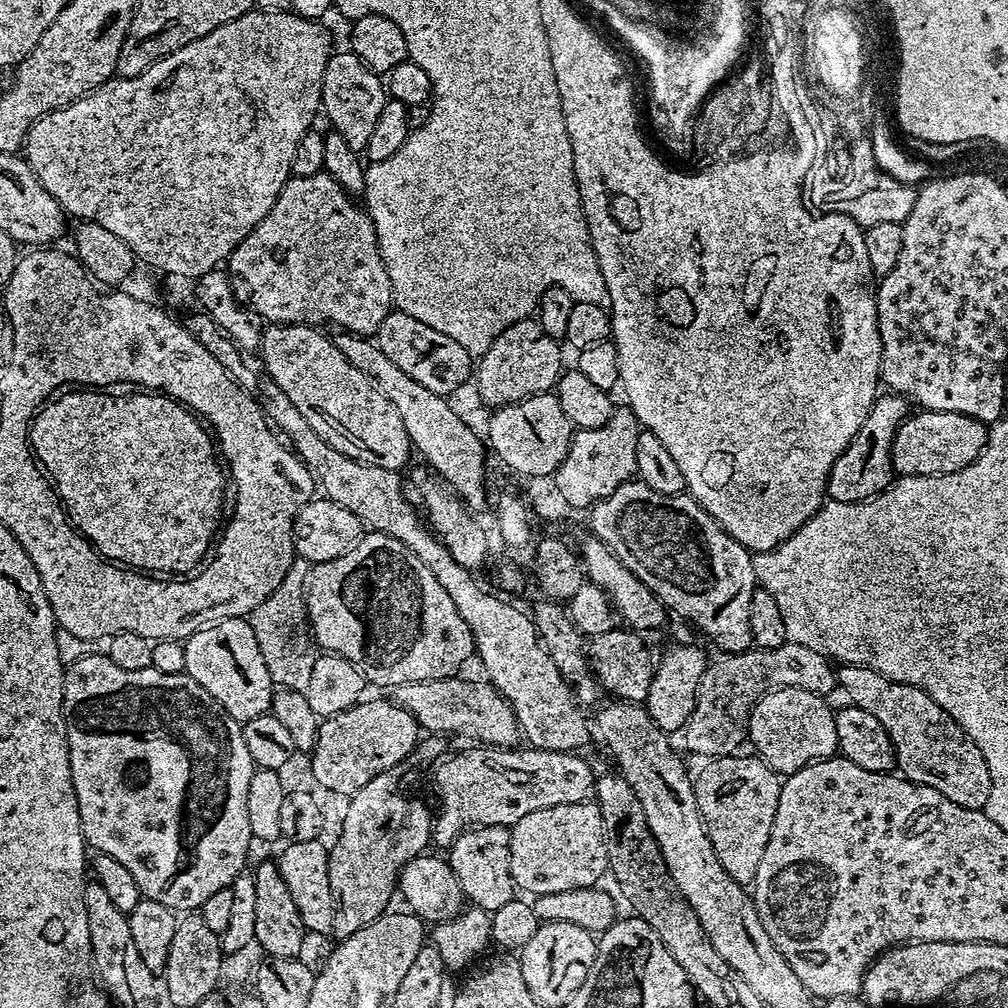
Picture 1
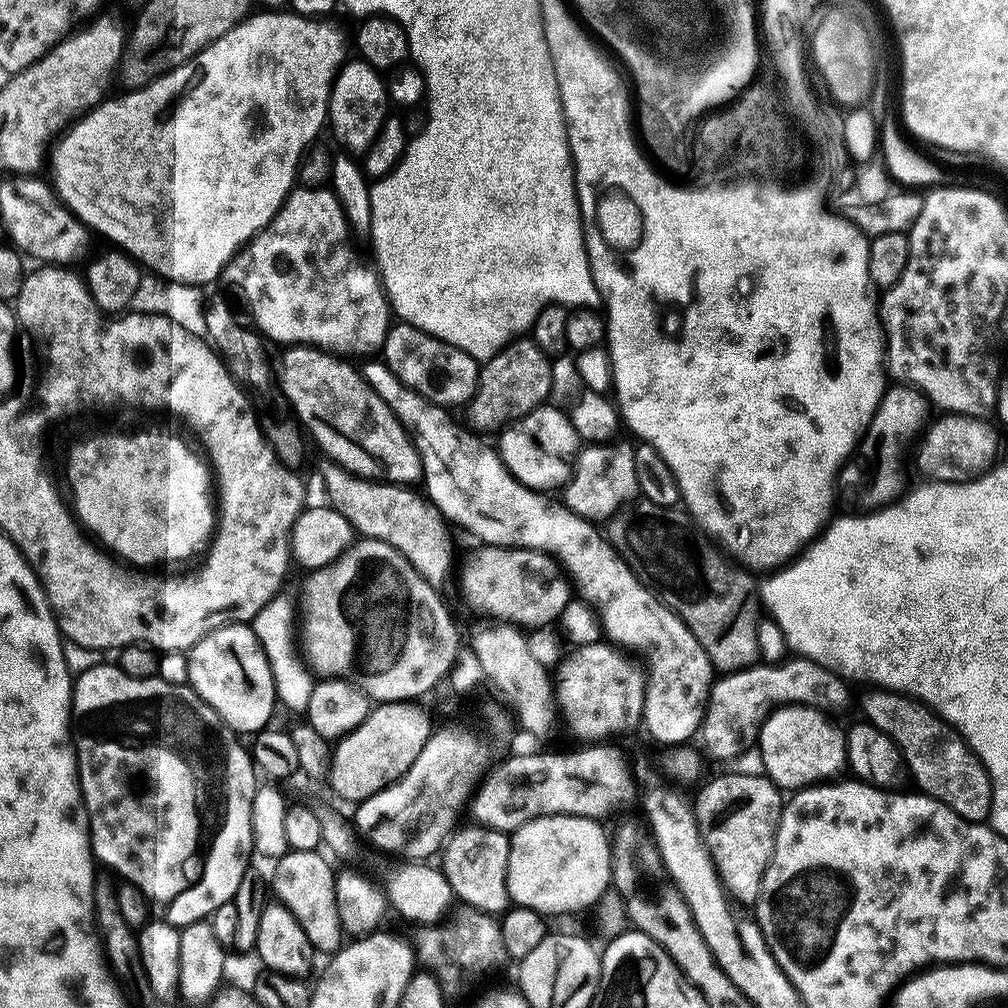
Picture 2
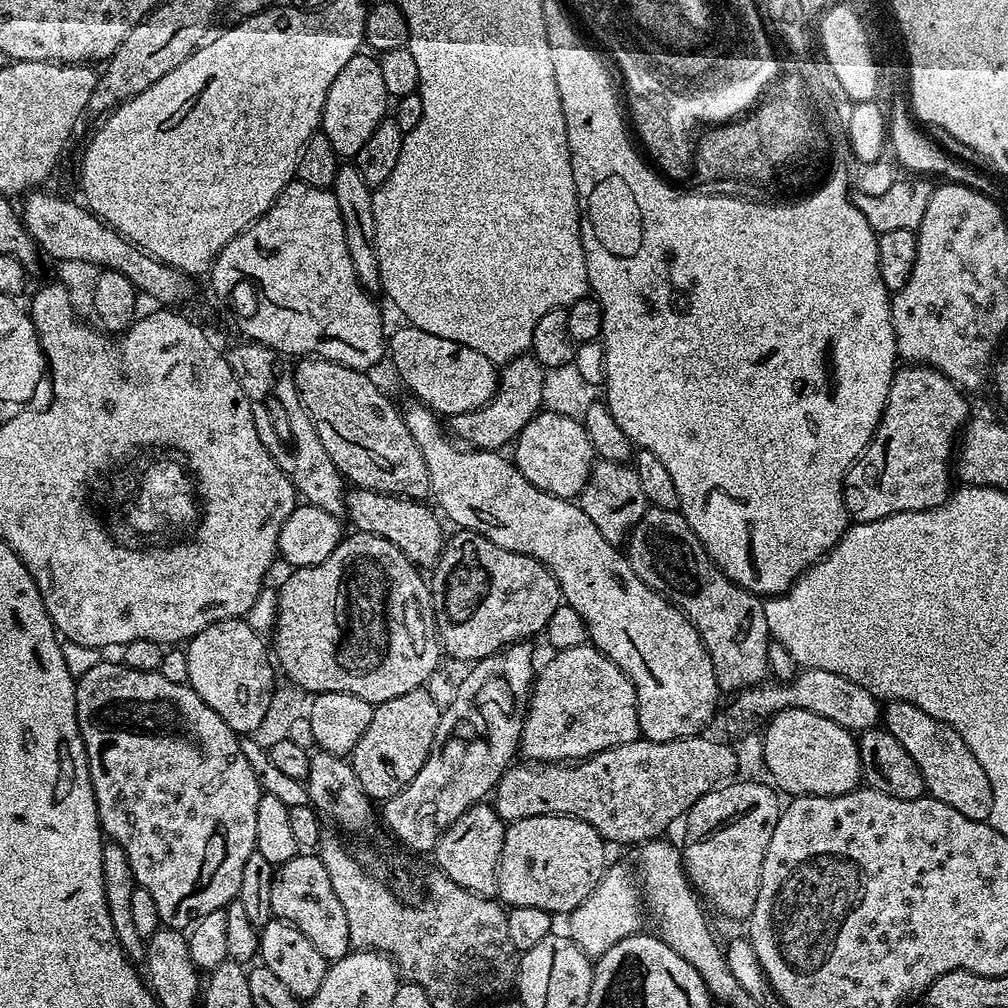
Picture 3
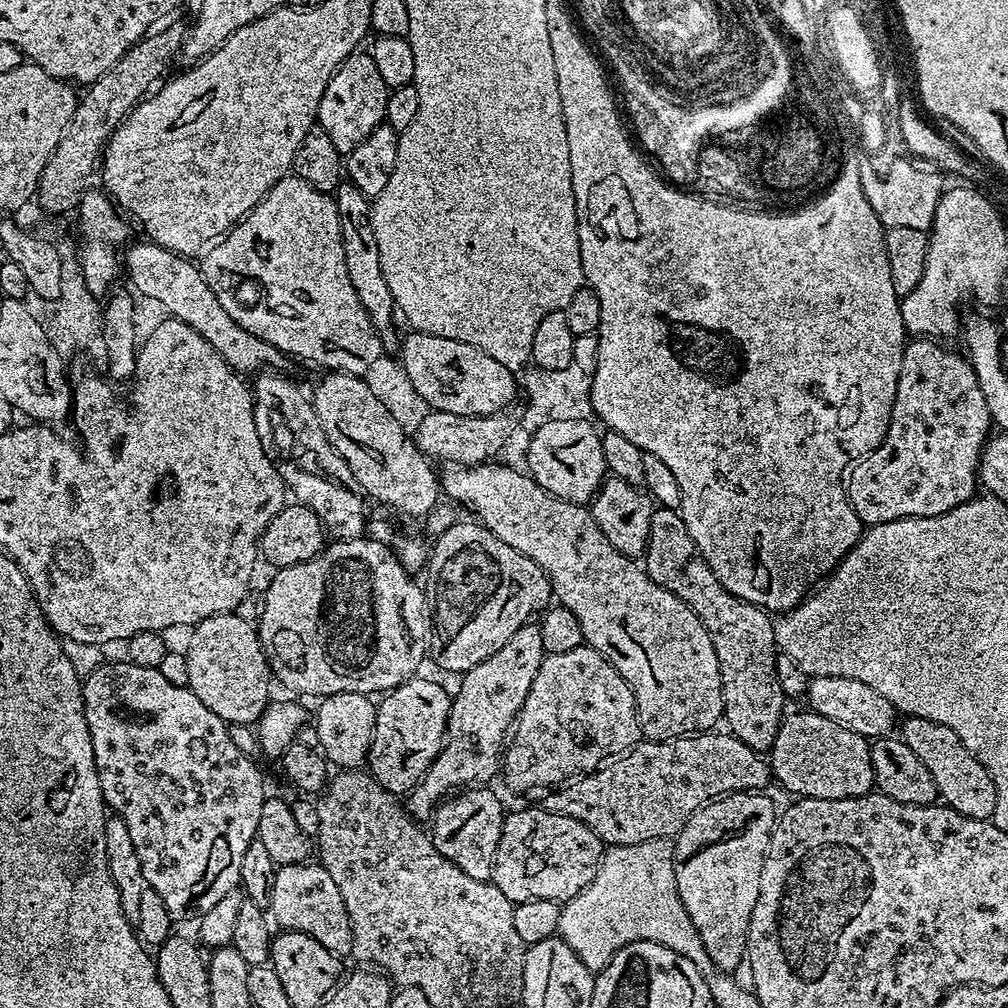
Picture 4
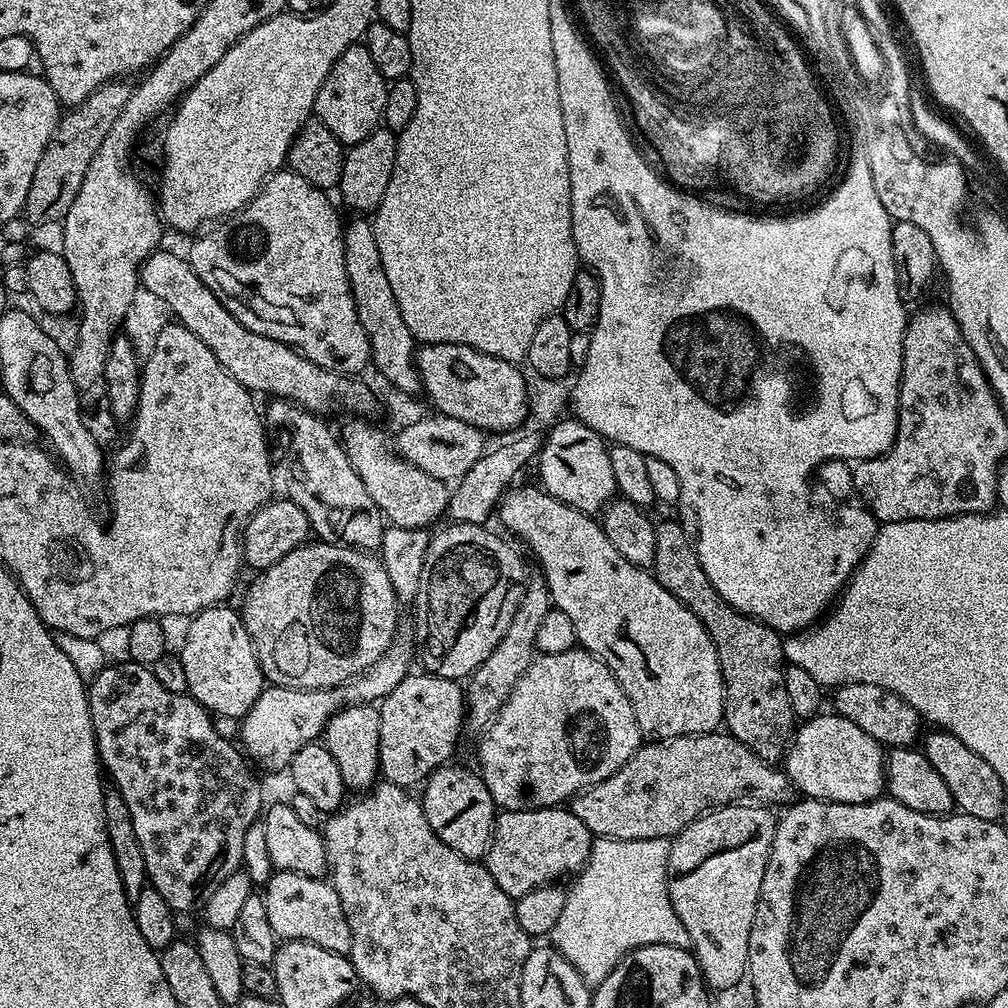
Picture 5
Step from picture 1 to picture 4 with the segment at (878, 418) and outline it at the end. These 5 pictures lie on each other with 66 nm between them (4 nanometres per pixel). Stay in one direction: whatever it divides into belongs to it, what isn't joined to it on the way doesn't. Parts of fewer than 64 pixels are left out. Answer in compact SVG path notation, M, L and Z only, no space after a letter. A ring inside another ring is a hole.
M912 338L905 343L884 440L873 452L855 461L847 473L846 495L861 525L892 522L907 516L937 516L977 495L980 451L993 431L992 415L986 410L986 398L982 386L978 386L971 360L940 344L943 343L936 338Z

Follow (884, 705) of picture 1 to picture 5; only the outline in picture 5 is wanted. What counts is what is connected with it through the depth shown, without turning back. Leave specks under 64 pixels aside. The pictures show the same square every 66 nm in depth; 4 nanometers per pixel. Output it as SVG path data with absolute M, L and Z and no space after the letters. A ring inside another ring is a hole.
M932 730L932 733L925 735L922 740L922 751L924 757L938 770L942 782L946 782L947 788L952 795L952 803L965 816L982 818L983 820L1001 819L1004 812L1004 796L1006 789L1002 786L1002 778L994 774L994 766L986 762L986 758L978 758L962 738L943 730Z

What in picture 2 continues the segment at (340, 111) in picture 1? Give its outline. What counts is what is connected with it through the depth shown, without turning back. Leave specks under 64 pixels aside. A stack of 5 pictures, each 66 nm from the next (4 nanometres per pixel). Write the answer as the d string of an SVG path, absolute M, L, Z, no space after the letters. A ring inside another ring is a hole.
M359 58L351 60L341 64L336 80L332 84L326 124L330 132L332 128L337 142L344 147L341 149L352 154L363 154L368 151L380 132L380 127L384 125L389 115L390 101L385 77L364 60Z

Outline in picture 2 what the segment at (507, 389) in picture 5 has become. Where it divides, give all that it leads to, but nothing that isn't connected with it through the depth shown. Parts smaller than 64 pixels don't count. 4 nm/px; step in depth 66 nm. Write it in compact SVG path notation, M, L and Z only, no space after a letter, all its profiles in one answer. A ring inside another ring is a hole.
M396 322L389 327L382 358L400 381L428 400L445 406L467 405L480 378L481 365L474 357L418 330L413 324Z

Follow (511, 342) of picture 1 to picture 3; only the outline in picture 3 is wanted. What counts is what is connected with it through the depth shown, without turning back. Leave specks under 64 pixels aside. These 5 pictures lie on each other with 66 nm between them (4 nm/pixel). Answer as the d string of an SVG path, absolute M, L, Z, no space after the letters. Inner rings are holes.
M525 354L516 356L501 367L495 395L487 404L474 411L449 417L448 428L451 435L469 447L481 451L499 451L502 446L515 441L521 430L541 409L545 369L536 357Z

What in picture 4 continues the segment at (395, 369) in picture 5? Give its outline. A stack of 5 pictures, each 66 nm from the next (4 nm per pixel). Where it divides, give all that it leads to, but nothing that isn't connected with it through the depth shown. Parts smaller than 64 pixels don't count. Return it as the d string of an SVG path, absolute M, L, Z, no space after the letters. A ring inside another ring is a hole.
M349 180L341 181L334 193L336 209L339 212L339 222L342 226L343 254L345 255L346 270L350 277L350 284L358 296L367 317L375 326L376 331L386 336L394 326L396 307L393 295L382 275L381 262L378 255L378 244L375 241L371 205L369 199L362 194Z

